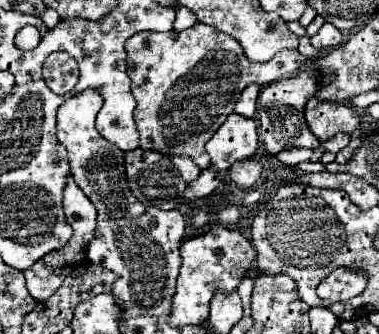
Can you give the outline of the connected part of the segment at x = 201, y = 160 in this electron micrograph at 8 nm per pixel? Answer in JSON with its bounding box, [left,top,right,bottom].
[126,22,308,170]

